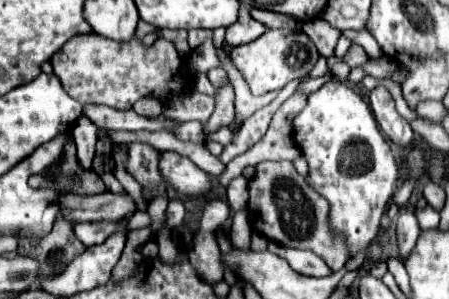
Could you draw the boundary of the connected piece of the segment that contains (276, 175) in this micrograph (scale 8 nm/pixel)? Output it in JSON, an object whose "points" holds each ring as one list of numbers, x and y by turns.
{"points":[[261,162,255,166,255,174,249,178,249,222,251,228,265,238,299,250,311,250,325,260,325,264,337,272,351,258,343,238,331,234,329,206,321,194,315,194,307,186,305,178,297,174,293,162]]}

